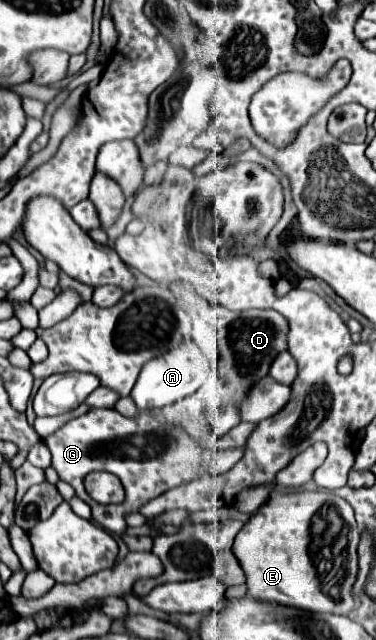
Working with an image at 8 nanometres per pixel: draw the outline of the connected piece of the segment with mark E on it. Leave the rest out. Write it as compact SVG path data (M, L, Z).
M272 492L266 506L262 506L238 532L234 540L234 554L236 558L240 556L238 560L246 572L250 598L306 612L346 616L358 606L358 598L352 590L358 576L358 542L360 528L354 520L352 506L348 506L348 502L334 492Z

